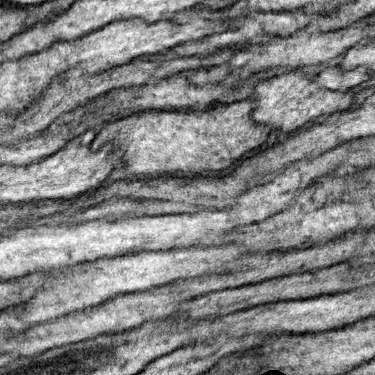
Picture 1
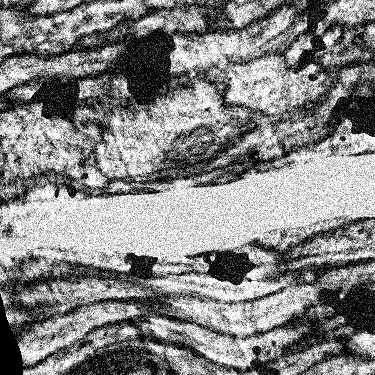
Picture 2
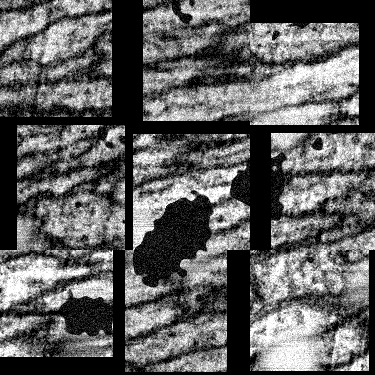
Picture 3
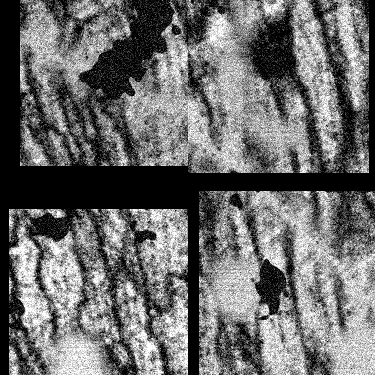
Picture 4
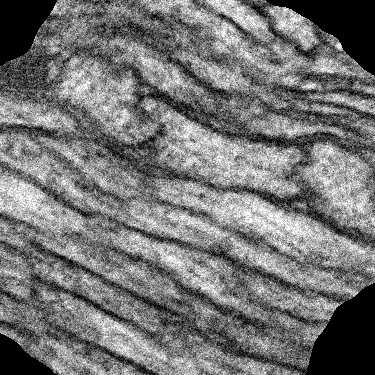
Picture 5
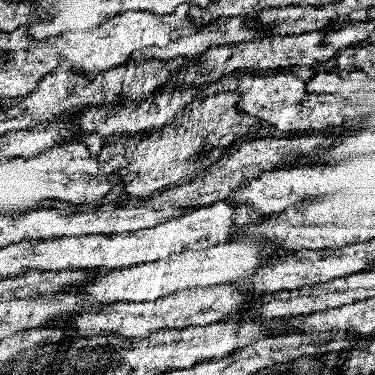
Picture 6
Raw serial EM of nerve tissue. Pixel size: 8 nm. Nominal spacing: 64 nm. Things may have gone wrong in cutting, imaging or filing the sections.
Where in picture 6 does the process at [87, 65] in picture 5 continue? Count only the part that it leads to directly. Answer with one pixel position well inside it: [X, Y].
[69, 174]

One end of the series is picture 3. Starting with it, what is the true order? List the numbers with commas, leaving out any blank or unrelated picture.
3, 5, 4, 1, 6, 2

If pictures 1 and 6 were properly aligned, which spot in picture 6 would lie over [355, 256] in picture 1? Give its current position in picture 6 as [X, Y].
[348, 273]

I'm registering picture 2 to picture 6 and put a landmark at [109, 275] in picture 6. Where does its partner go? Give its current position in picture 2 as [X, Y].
[126, 294]

